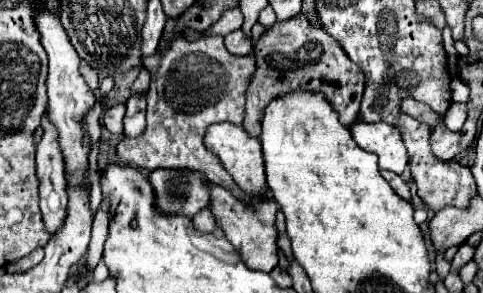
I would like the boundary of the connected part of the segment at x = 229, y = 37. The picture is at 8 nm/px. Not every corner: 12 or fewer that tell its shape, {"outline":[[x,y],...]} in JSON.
{"outline":[[242,30],[226,34],[228,52],[246,56],[250,40]]}

